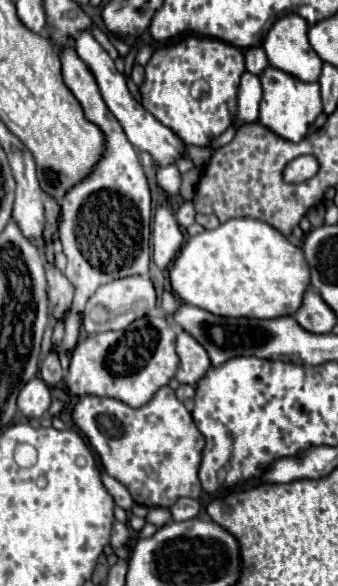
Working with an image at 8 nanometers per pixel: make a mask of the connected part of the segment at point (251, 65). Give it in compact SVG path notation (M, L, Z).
M250 47L244 57L246 57L246 71L250 71L252 75L260 75L268 67L268 59L262 47Z

